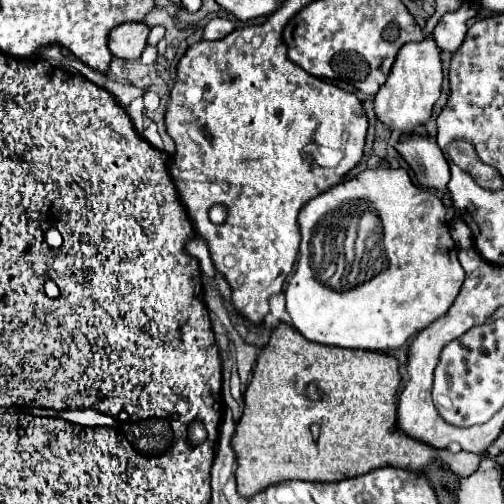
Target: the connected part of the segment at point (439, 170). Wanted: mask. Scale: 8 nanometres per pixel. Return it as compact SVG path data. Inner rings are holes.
M406 135L396 143L396 151L412 167L422 187L446 193L450 167L436 141L432 141L428 135Z

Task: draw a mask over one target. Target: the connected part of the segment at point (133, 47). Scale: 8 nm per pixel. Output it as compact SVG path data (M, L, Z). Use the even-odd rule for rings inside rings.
M124 23L112 29L108 35L108 47L112 55L122 59L138 59L146 47L150 29L144 23Z

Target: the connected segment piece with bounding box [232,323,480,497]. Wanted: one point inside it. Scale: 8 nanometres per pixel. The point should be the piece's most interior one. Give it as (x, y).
(313, 412)

